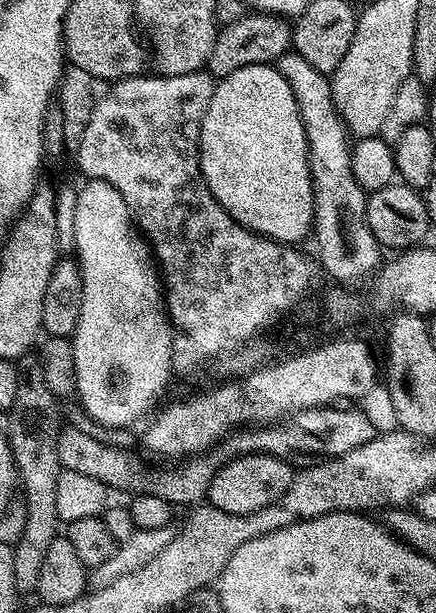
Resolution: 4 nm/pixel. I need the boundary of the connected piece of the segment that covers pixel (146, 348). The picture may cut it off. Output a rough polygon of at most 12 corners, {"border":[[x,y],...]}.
{"border":[[77,188],[76,399],[133,428],[172,380],[152,248]]}

